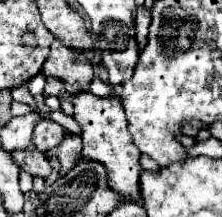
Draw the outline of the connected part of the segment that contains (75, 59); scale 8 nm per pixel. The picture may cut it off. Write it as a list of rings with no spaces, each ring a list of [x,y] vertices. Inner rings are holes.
[[[53,40],[51,54],[43,66],[45,76],[55,76],[63,82],[63,90],[59,94],[61,110],[67,116],[73,116],[73,96],[79,92],[87,92],[93,82],[93,66],[85,56],[61,46],[61,42]]]

